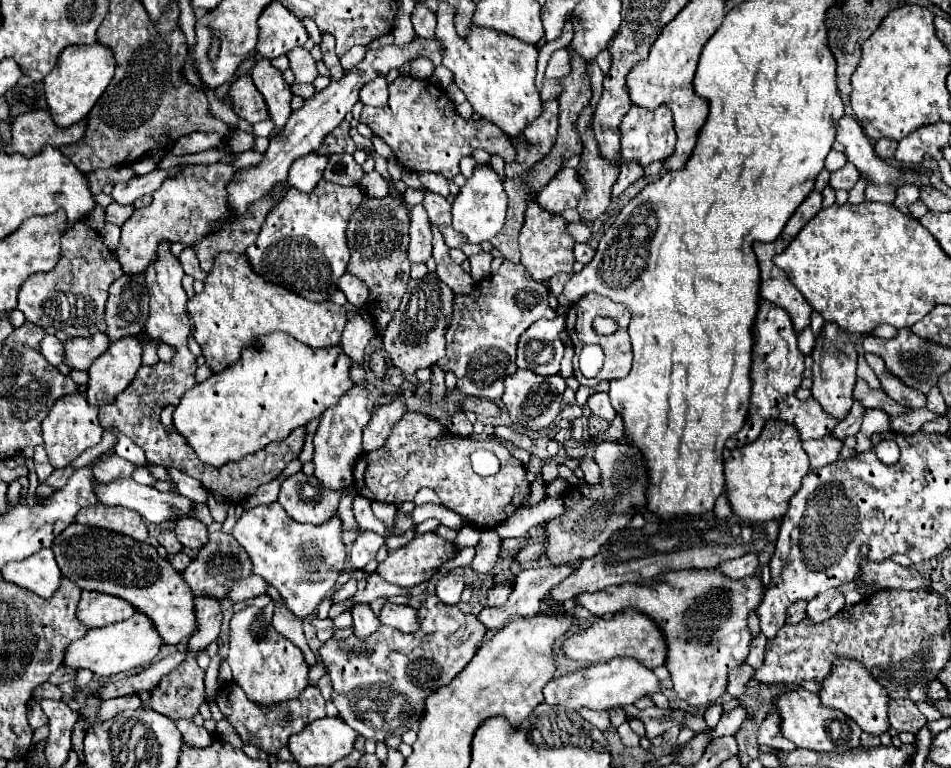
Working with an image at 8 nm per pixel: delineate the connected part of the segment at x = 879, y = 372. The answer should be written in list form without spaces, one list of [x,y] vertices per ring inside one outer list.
[[[866,353],[866,361],[868,365],[872,367],[872,371],[876,373],[880,385],[882,385],[882,391],[894,399],[896,403],[904,405],[904,407],[924,407],[926,405],[926,395],[920,395],[918,391],[912,391],[910,387],[906,387],[904,383],[900,383],[898,379],[892,379],[892,375],[886,373],[884,369],[884,362],[882,359],[878,359],[876,355],[868,355]]]

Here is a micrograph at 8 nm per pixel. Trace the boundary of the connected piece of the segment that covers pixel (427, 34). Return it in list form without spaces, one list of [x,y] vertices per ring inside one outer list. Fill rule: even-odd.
[[[422,3],[422,5],[416,5],[416,9],[414,9],[414,13],[412,13],[412,25],[414,25],[416,37],[432,39],[432,37],[434,37],[434,27],[436,27],[436,17],[434,17],[434,13]]]

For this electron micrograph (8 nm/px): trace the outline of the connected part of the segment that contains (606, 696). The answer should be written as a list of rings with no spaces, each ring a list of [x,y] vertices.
[[[612,659],[606,663],[584,667],[574,673],[566,673],[558,679],[552,679],[544,687],[544,697],[546,697],[546,703],[564,705],[572,711],[578,711],[580,707],[604,711],[618,705],[620,707],[632,705],[636,699],[646,697],[646,693],[656,693],[656,691],[660,691],[660,681],[650,669],[636,663],[634,659]]]

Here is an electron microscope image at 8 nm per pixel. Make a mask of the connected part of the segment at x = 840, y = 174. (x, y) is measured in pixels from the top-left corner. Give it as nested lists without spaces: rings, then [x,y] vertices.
[[[846,163],[842,169],[838,169],[838,171],[834,171],[834,173],[832,173],[830,187],[832,187],[832,189],[836,189],[836,191],[838,191],[838,189],[850,191],[850,189],[856,185],[858,177],[860,177],[858,169],[856,169],[856,167],[852,167],[852,163]]]

